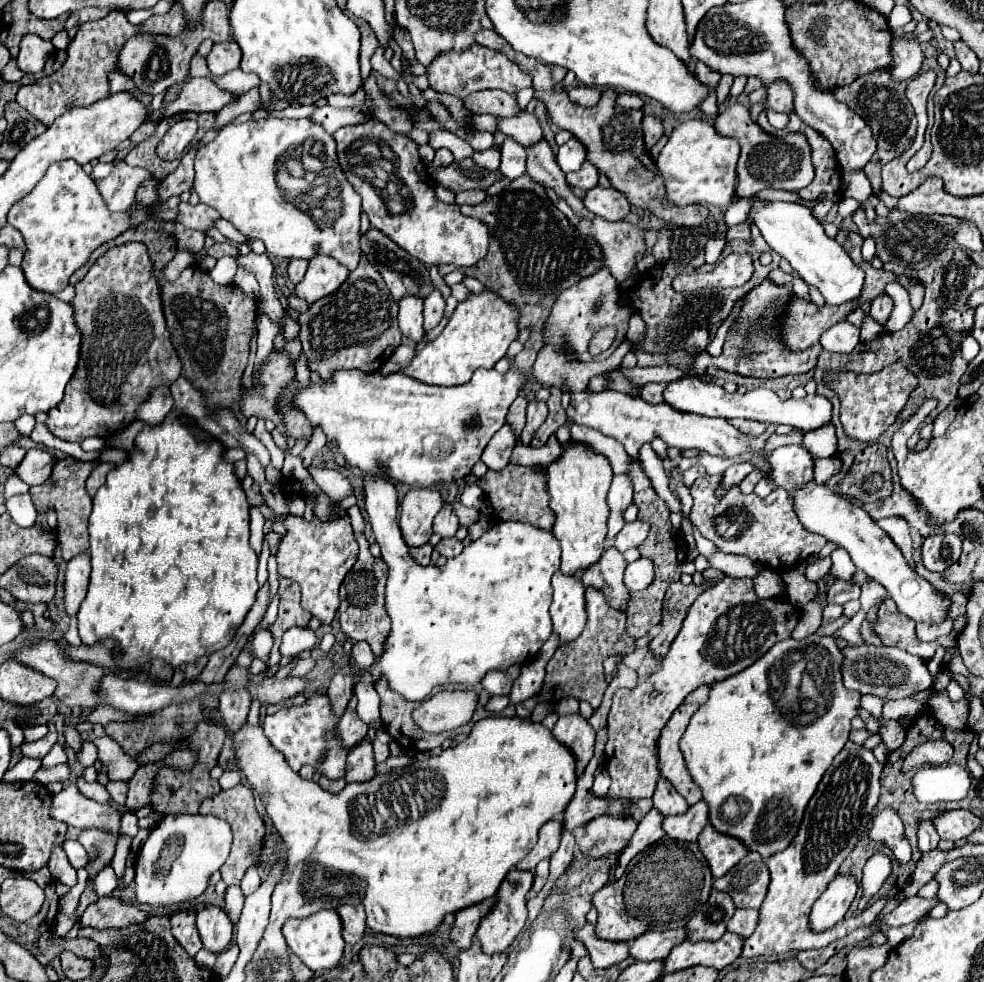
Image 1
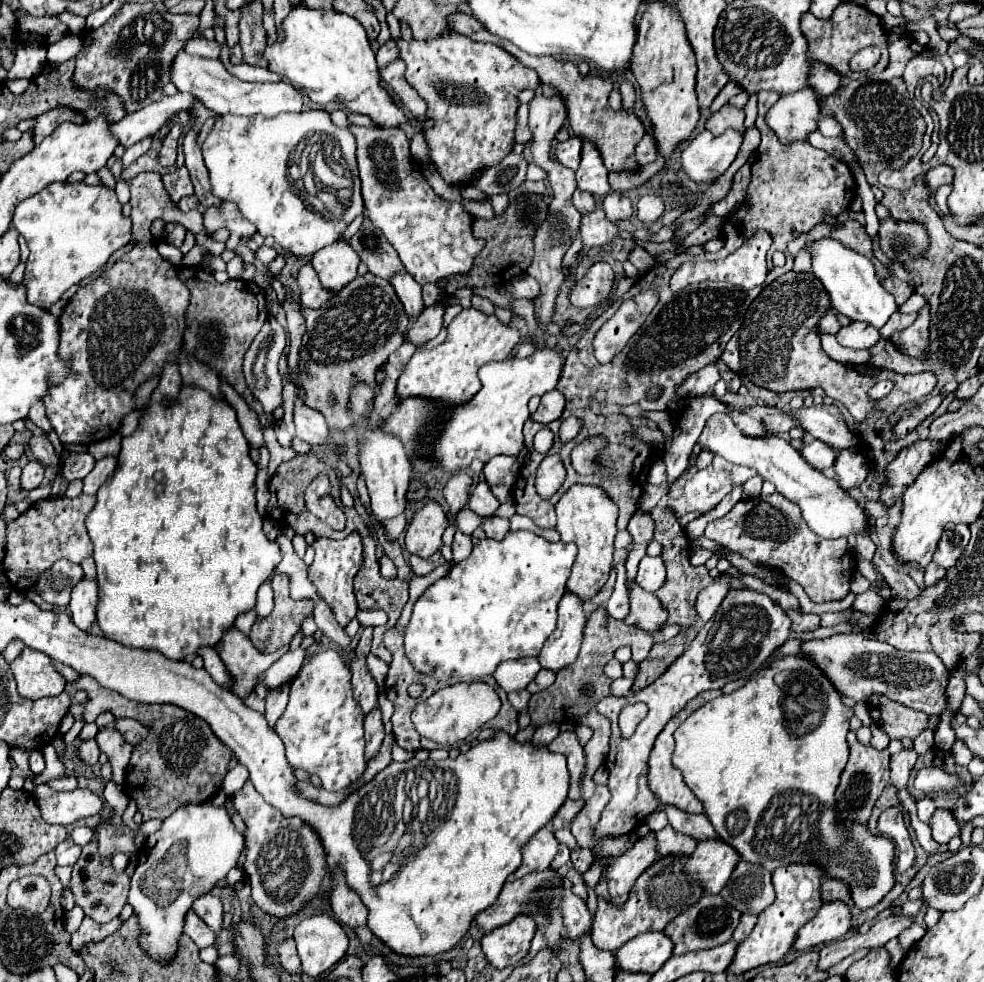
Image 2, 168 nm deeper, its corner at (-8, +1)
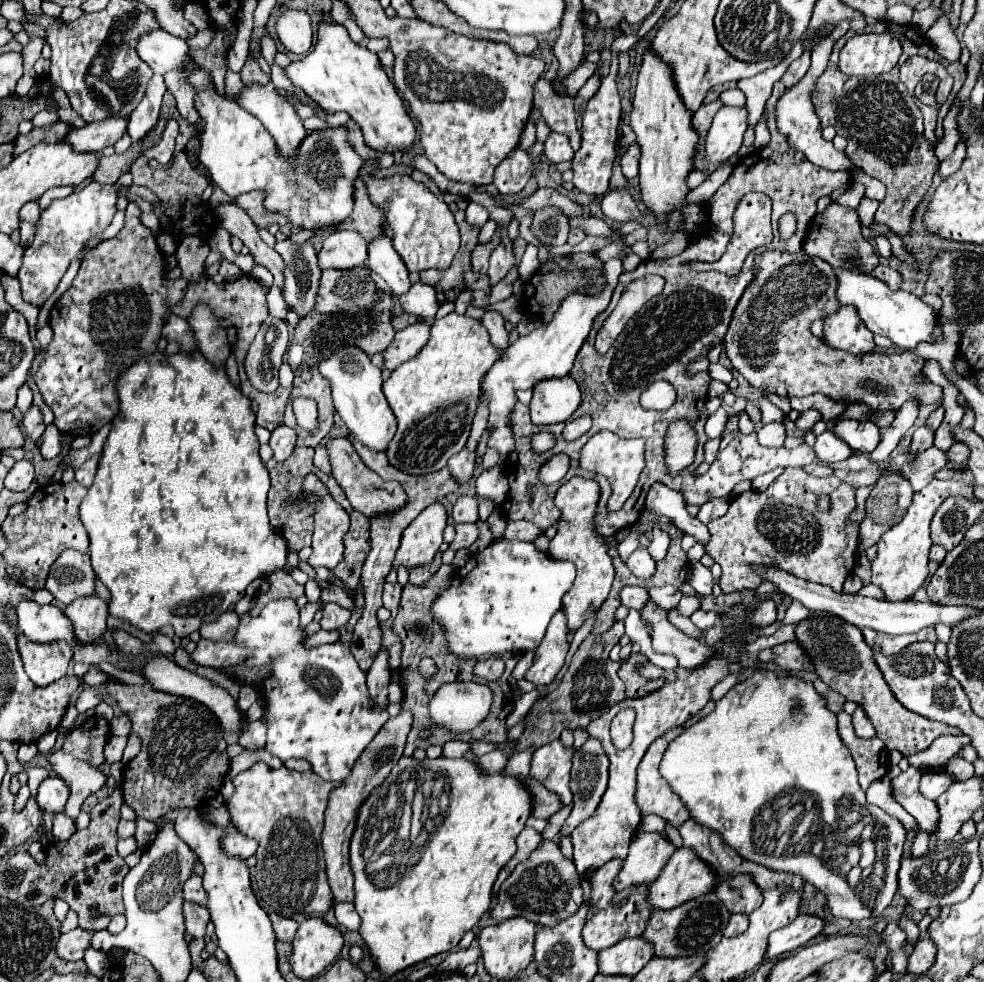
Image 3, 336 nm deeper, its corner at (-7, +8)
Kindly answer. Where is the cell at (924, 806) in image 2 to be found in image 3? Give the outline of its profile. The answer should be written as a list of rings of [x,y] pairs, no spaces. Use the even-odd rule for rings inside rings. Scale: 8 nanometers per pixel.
[[[925,773],[921,775],[921,787],[919,791],[927,799],[937,799],[955,779],[949,773]]]

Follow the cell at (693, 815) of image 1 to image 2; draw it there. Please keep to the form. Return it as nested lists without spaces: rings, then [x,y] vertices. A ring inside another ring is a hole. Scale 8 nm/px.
[[[670,824],[656,832],[656,840],[658,840],[658,854],[666,856],[666,854],[692,854],[698,840],[694,840],[694,836],[686,836],[676,832]]]

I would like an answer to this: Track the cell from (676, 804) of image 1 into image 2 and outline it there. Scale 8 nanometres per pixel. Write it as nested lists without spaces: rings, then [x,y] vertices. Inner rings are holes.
[[[664,804],[662,810],[666,812],[668,822],[670,822],[670,826],[674,826],[674,830],[678,830],[682,834],[690,834],[696,840],[716,838],[716,832],[714,832],[710,820],[706,818],[706,814],[690,814],[672,804]]]

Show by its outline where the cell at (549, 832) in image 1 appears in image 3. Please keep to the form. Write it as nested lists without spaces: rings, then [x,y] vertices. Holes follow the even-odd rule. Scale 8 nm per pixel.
[[[525,827],[519,835],[517,835],[517,853],[511,857],[511,861],[501,869],[501,873],[499,873],[499,877],[497,877],[497,881],[495,881],[495,889],[493,889],[493,897],[497,897],[497,891],[499,891],[499,887],[501,887],[501,883],[513,873],[513,869],[519,865],[519,863],[523,863],[523,861],[527,861],[529,859],[529,855],[537,849],[537,845],[541,843],[541,833],[537,833],[535,829],[529,829],[529,827]]]

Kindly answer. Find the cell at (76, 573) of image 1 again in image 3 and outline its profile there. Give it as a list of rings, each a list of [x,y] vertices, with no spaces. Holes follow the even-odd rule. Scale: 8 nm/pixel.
[[[97,595],[79,597],[79,601],[67,605],[65,615],[73,623],[75,641],[83,645],[97,643],[107,631],[107,617],[109,617],[107,603],[103,603]]]

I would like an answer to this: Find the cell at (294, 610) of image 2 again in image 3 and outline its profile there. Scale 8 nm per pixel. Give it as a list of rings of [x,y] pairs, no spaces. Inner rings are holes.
[[[285,569],[281,571],[275,571],[271,573],[269,577],[263,579],[263,585],[259,589],[259,595],[257,595],[257,601],[253,605],[253,609],[249,611],[249,615],[257,617],[261,613],[261,609],[277,599],[277,597],[291,597],[291,599],[297,599],[299,595],[303,595],[303,585],[295,583],[293,577],[289,577],[289,573],[285,573]]]

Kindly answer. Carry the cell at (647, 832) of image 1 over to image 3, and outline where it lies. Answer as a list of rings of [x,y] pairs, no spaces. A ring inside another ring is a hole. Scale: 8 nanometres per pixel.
[[[609,861],[605,869],[597,869],[589,877],[591,885],[591,897],[589,897],[589,907],[595,909],[607,909],[613,899],[613,877],[617,877],[617,869],[621,869],[621,861]]]

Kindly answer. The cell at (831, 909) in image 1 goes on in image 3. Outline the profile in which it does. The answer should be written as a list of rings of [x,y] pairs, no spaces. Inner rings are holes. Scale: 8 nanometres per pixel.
[[[797,917],[793,923],[789,923],[783,929],[777,929],[769,937],[769,945],[765,951],[765,957],[777,959],[783,953],[797,951],[799,947],[807,945],[809,939],[815,939],[823,929],[823,921],[819,917]]]

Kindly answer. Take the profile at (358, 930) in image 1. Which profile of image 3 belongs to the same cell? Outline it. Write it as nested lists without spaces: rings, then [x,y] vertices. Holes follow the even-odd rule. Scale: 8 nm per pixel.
[[[401,711],[397,717],[391,717],[381,727],[377,737],[361,753],[359,761],[353,765],[351,775],[329,795],[329,805],[325,811],[325,829],[323,829],[321,839],[323,839],[323,851],[325,851],[325,863],[327,863],[327,877],[329,877],[329,885],[331,885],[335,901],[353,901],[355,899],[353,873],[351,873],[351,865],[349,865],[349,843],[351,843],[351,835],[355,829],[357,811],[365,803],[365,799],[371,795],[371,791],[385,781],[385,777],[395,767],[395,763],[401,759],[405,739],[411,731],[411,723],[413,723],[413,715],[407,711]]]

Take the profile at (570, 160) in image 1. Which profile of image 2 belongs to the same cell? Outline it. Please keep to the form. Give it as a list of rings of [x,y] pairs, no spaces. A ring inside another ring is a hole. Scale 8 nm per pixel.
[[[570,136],[566,142],[556,144],[554,148],[554,156],[558,162],[562,162],[564,166],[578,170],[580,166],[580,158],[582,158],[582,140],[578,136]]]

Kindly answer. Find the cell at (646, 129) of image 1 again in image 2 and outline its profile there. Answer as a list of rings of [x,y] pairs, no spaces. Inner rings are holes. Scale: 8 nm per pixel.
[[[646,132],[644,138],[636,146],[636,160],[638,160],[640,166],[644,166],[648,162],[654,162],[658,156],[660,156],[660,152],[658,152],[656,140],[654,140],[654,136],[650,132]]]

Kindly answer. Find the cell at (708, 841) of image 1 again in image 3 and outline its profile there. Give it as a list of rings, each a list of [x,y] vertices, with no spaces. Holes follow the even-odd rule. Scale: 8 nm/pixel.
[[[679,847],[667,859],[659,877],[649,885],[647,903],[657,911],[667,911],[667,909],[679,907],[695,897],[701,897],[701,895],[709,893],[711,889],[713,889],[713,873],[709,873],[709,869],[705,869],[705,865],[701,865],[701,861],[697,861],[697,857],[693,857],[693,853],[689,853],[689,849]]]

